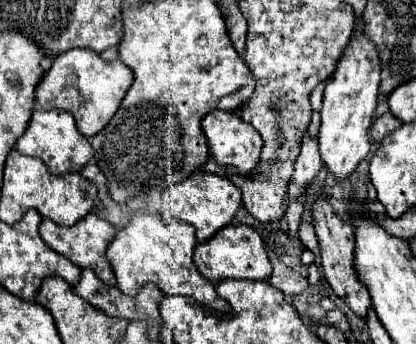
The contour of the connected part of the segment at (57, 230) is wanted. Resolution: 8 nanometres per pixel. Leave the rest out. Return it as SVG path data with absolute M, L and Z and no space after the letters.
M91 212L91 214L87 214L85 218L81 218L75 226L65 228L65 226L59 226L59 224L55 224L55 222L51 222L51 220L45 218L45 220L41 222L39 232L41 232L43 242L45 242L51 250L55 250L57 254L69 258L69 260L71 260L75 266L79 266L79 268L91 268L103 284L107 284L107 286L113 286L113 284L115 284L113 268L111 268L111 264L109 264L107 258L105 258L105 248L109 246L111 238L115 238L115 228L113 228L107 220L103 220L103 218L99 218L99 216L95 216L95 214Z

